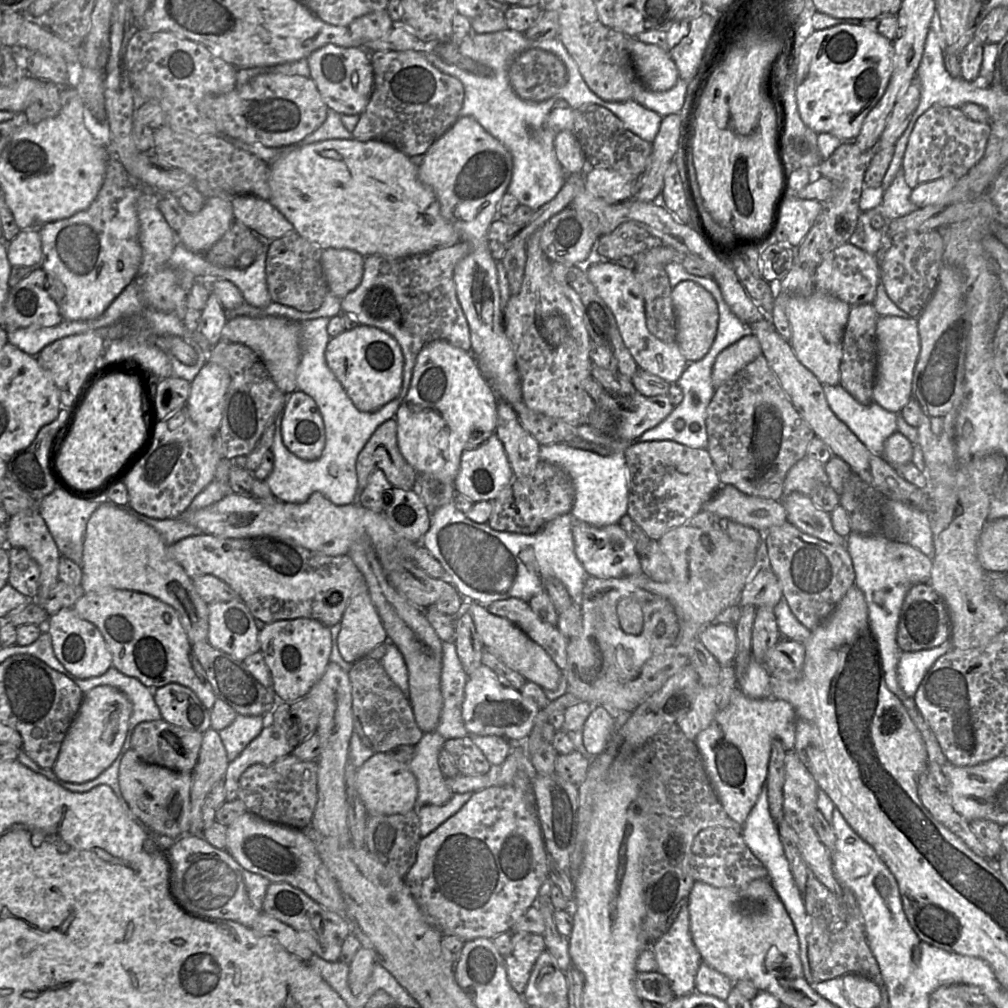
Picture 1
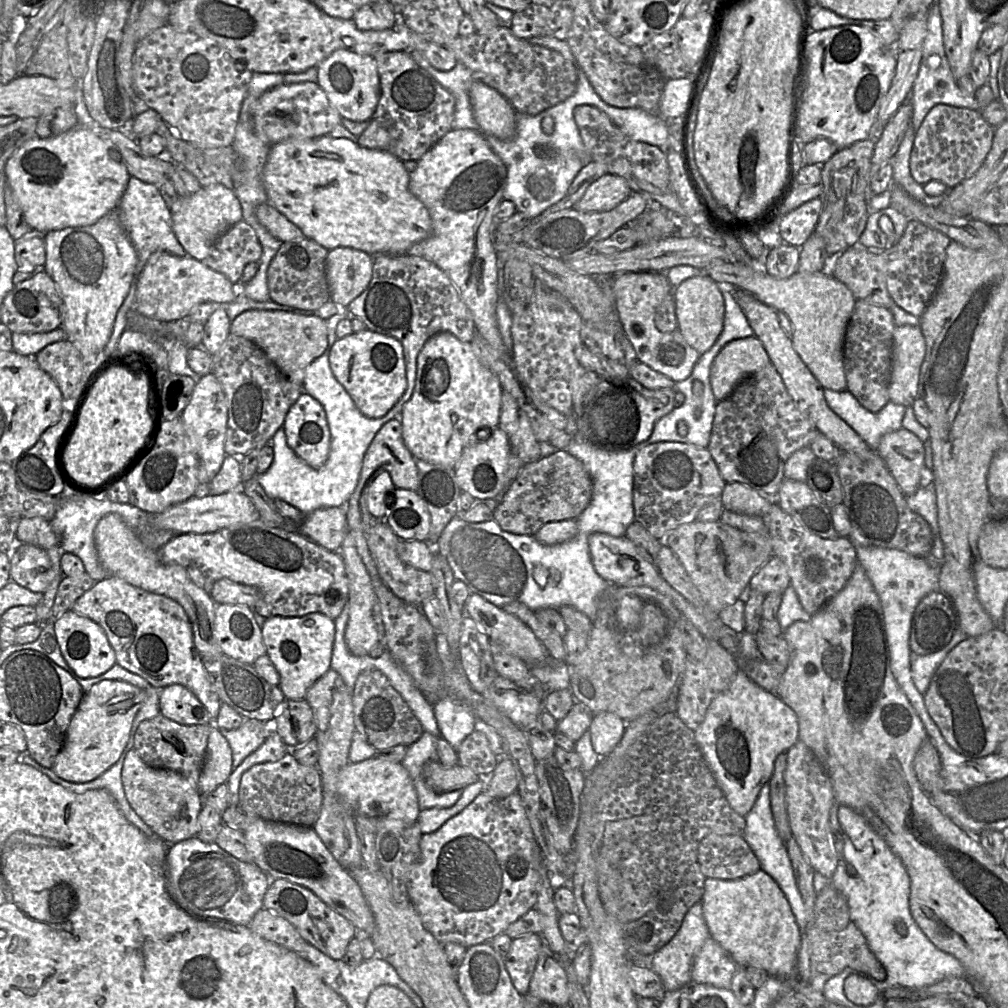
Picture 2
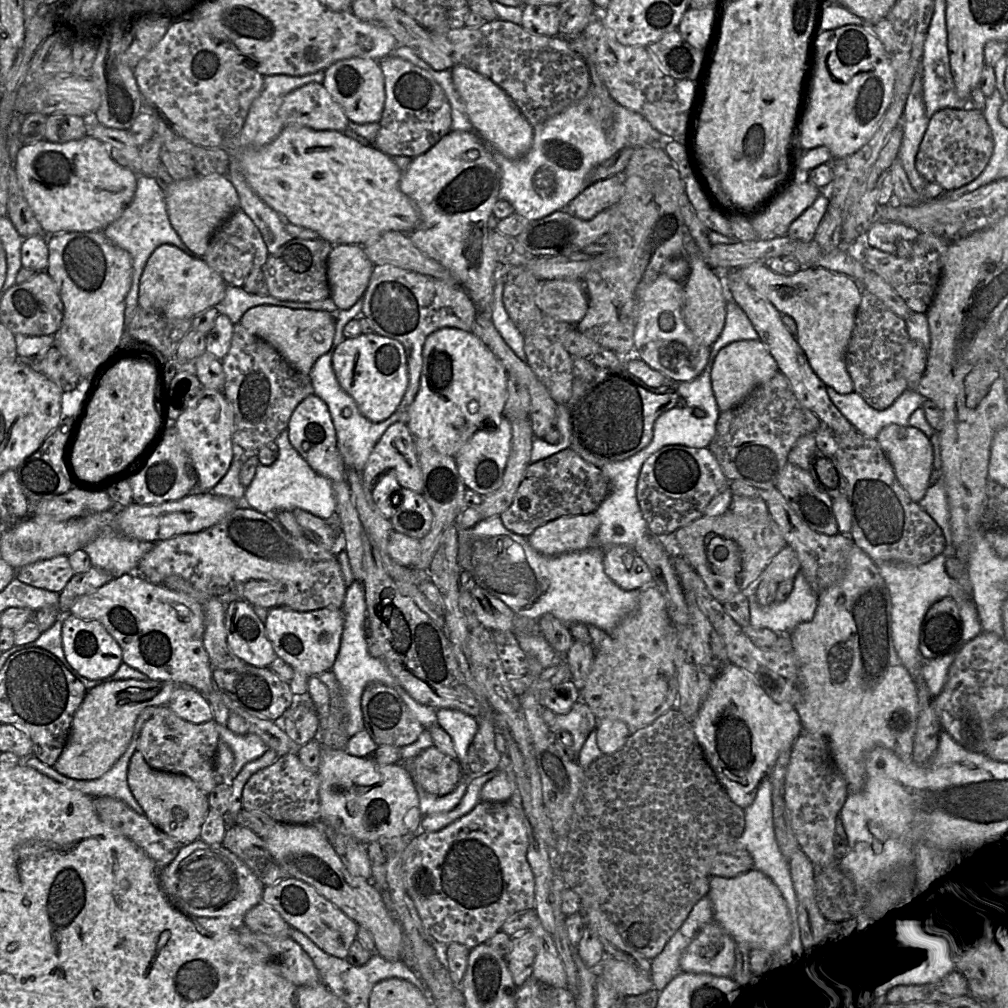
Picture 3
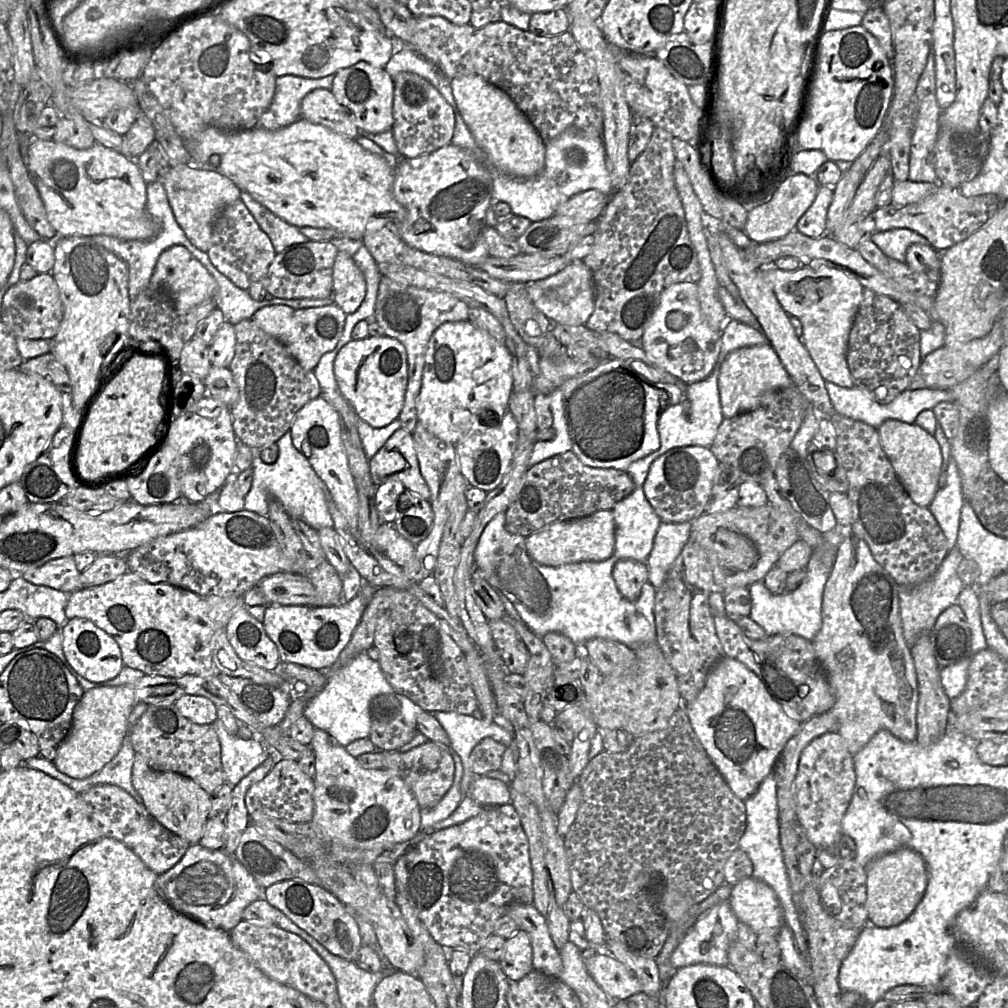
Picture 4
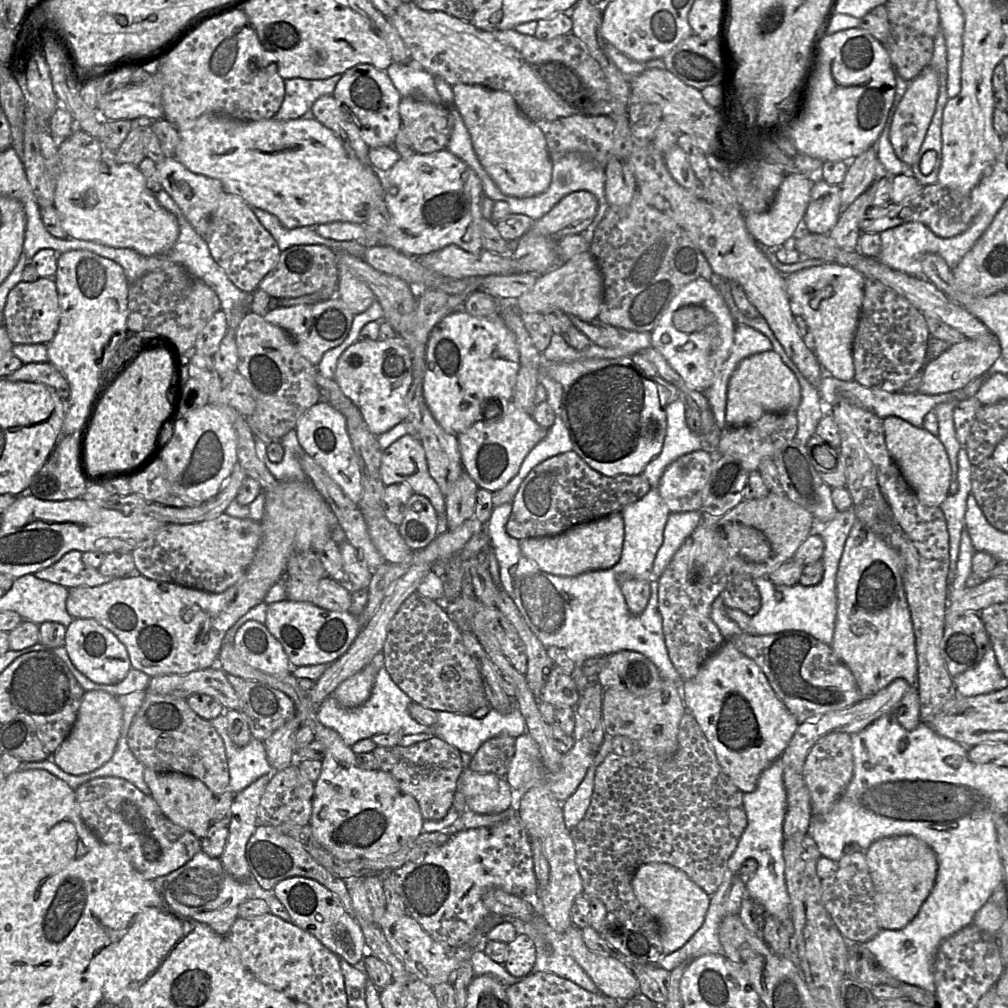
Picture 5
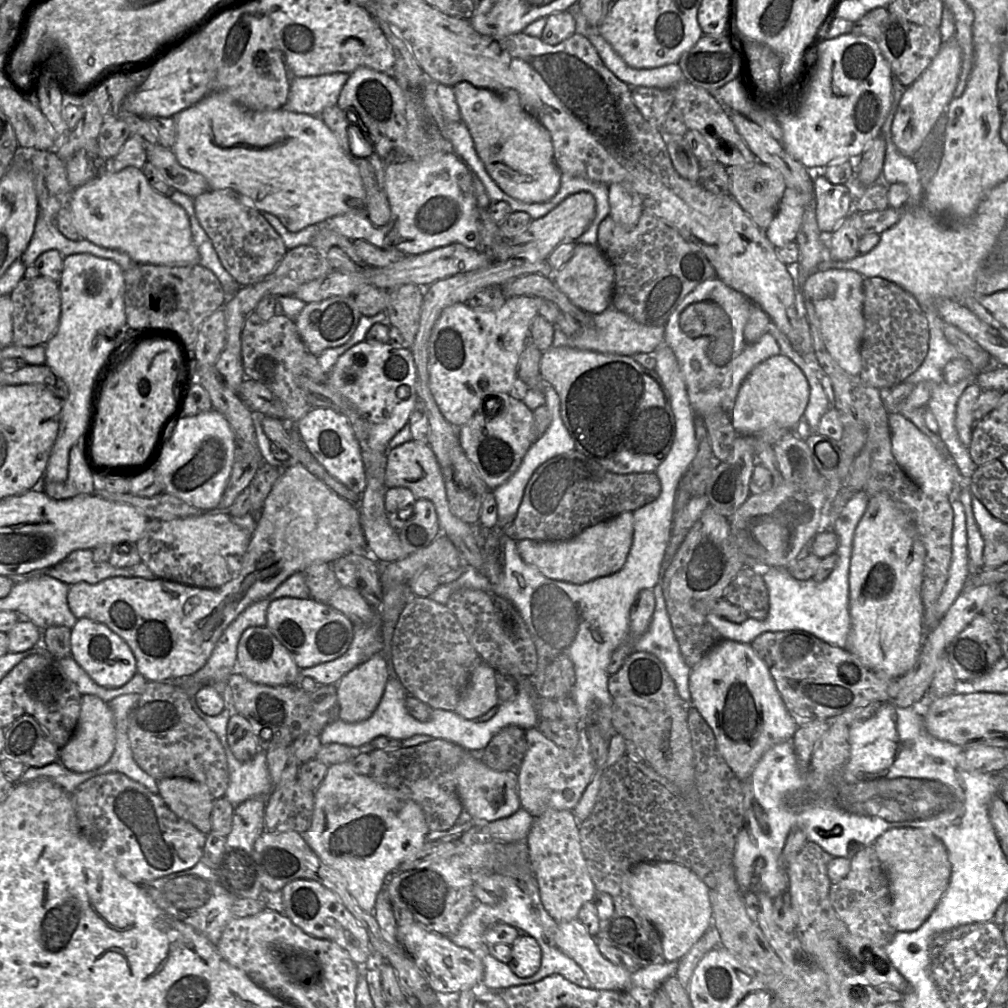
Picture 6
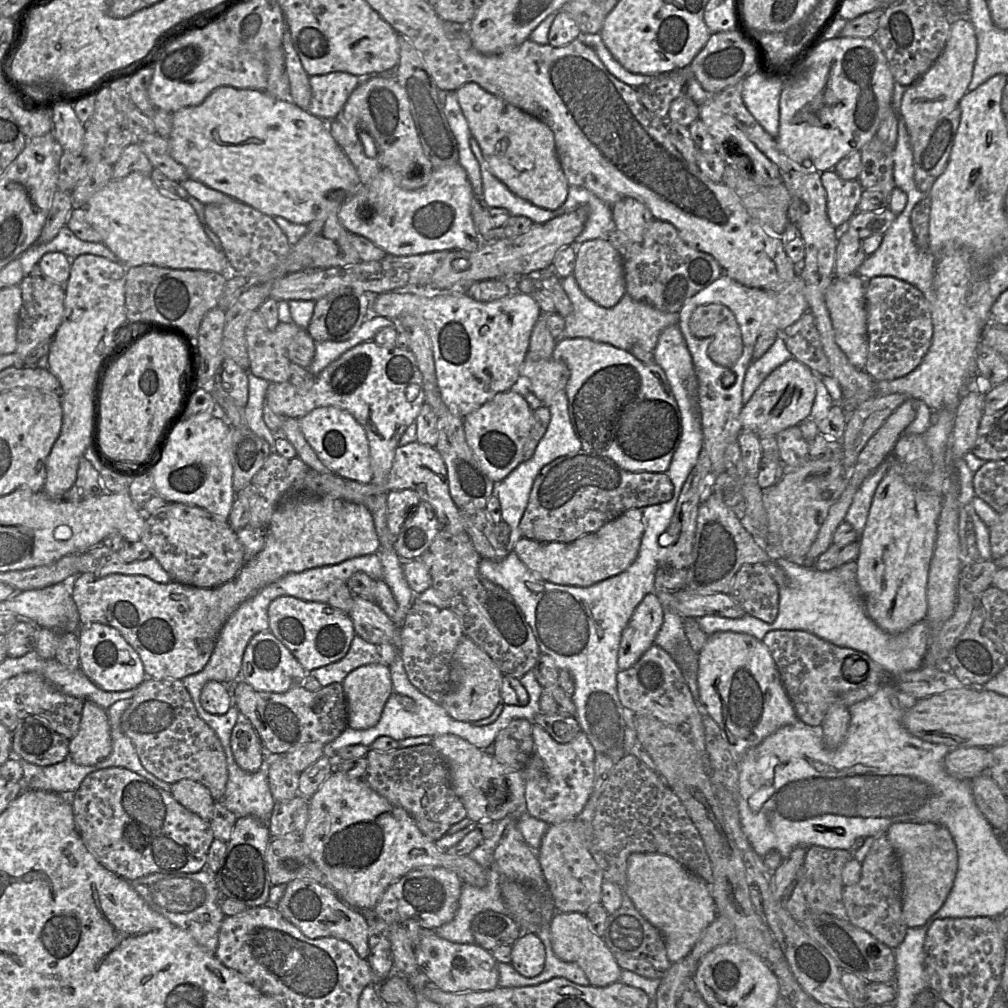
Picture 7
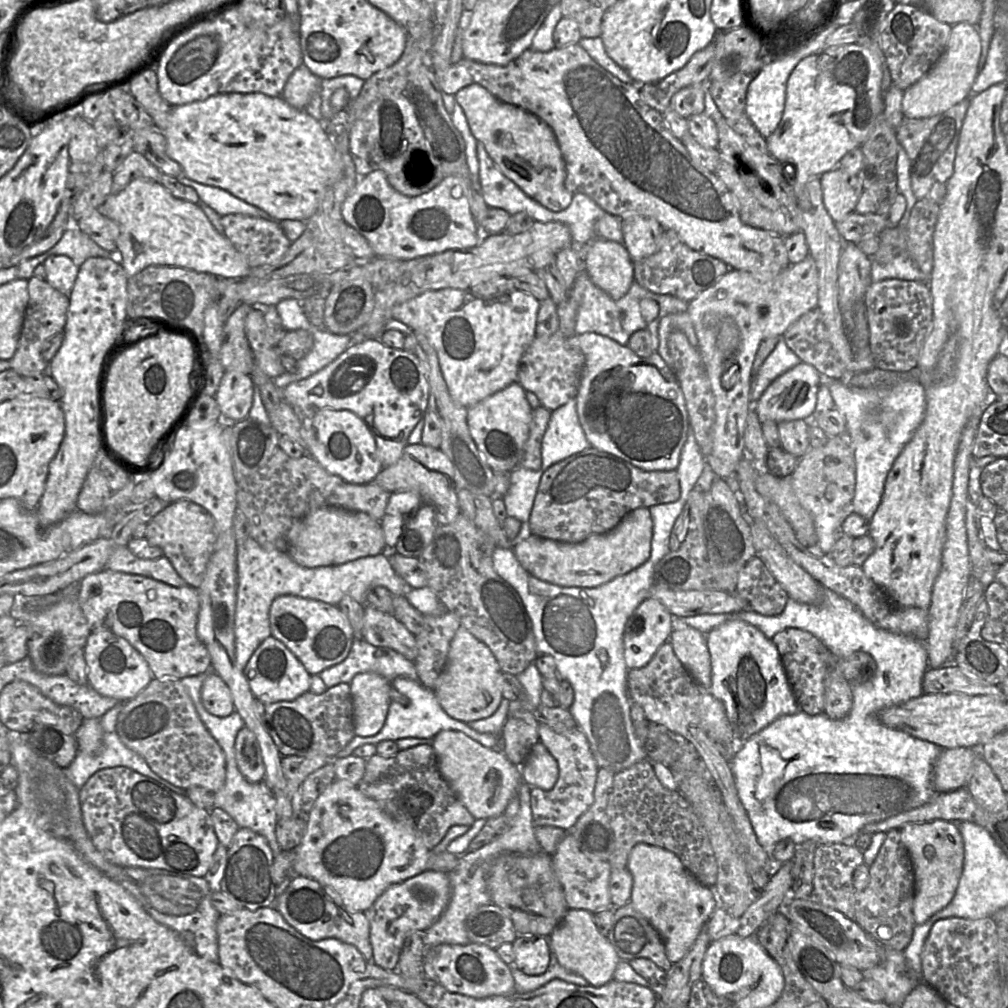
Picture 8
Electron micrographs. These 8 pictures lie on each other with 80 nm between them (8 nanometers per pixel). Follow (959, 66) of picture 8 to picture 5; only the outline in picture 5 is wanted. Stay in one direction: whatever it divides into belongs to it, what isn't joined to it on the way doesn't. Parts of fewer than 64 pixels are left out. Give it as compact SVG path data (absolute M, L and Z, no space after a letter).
M927 66L909 82L908 88L896 110L890 128L890 141L898 159L908 165L912 165L914 162L925 139L936 109L938 93L939 75L934 69Z

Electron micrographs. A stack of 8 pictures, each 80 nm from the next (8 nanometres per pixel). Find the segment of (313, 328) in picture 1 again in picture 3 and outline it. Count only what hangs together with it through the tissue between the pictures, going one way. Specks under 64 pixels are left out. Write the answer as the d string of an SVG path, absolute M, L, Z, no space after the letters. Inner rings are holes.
M360 298L348 310L341 310L334 314L336 318L336 327L332 347L327 353L317 359L309 373L314 388L314 395L321 398L328 406L336 431L338 448L346 467L352 468L360 473L362 473L371 452L387 428L392 424L399 422L398 410L396 410L388 419L379 423L373 423L366 419L360 413L354 399L342 389L333 371L333 353L336 347L346 339L343 335L344 326L353 319L359 320L359 317L361 316L361 309L362 298ZM284 430L275 440L278 457L270 466L259 463L256 474L245 490L244 504L265 515L274 515L279 511L302 509L324 520L329 520L336 512L336 500L331 482L316 473L295 450Z

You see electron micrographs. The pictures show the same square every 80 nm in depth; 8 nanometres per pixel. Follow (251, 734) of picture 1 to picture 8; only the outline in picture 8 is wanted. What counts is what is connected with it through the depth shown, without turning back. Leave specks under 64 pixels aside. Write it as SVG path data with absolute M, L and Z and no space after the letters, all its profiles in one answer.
M225 758L226 762L226 777L225 784L214 794L214 806L221 808L230 815L240 828L248 828L263 836L273 855L277 855L282 851L276 840L276 824L278 816L275 811L275 798L273 792L268 788L265 781L251 783L247 781L240 773L236 760Z

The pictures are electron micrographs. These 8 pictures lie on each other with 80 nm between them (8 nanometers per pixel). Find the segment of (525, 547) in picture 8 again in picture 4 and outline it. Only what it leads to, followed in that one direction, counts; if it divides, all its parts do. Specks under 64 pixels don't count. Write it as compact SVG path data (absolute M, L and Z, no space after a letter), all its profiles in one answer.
M602 510L583 518L554 522L527 537L525 544L532 559L550 567L607 560L613 555L615 548L615 521L612 511Z

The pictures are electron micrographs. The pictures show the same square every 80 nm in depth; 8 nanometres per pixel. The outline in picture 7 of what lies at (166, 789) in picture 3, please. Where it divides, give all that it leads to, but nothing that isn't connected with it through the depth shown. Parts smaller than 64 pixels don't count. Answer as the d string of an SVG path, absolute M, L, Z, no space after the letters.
M182 779L171 785L171 795L187 810L210 821L215 800L200 782Z

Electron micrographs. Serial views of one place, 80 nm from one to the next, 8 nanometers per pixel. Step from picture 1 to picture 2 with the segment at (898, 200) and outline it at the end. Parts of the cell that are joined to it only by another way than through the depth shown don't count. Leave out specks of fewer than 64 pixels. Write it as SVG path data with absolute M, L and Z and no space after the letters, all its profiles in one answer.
M909 126L897 152L891 159L893 184L900 186L910 196L927 205L939 206L944 195L927 195L923 190L923 185L917 183L910 173L909 159L915 135L916 131Z

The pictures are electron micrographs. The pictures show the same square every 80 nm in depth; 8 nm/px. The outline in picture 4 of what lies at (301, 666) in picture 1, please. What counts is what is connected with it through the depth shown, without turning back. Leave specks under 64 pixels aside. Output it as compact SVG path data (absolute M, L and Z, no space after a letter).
M366 584L351 601L328 607L267 605L263 626L275 643L282 662L327 670L350 642L375 591Z

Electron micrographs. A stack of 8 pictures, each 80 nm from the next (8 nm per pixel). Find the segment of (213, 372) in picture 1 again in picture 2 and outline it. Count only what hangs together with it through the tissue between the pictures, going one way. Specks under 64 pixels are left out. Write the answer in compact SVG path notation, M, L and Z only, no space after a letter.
M213 373L202 376L196 383L181 418L198 453L199 482L209 484L221 469L227 455L224 448L228 422L227 398L222 385Z

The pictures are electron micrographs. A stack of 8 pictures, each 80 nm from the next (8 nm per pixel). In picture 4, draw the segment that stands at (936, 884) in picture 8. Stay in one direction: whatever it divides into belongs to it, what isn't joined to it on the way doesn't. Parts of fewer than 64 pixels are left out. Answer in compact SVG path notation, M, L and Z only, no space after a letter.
M908 848L876 857L866 868L868 923L882 928L904 922L915 910L927 888L928 871L920 854Z

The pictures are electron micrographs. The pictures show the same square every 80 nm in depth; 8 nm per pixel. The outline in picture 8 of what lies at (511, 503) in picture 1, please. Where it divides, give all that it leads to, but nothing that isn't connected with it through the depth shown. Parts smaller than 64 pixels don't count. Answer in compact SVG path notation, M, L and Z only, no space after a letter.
M589 447L551 465L543 472L528 523L531 535L577 543L593 534L610 531L637 508L674 502L679 496L680 484L675 470L644 471L615 455Z

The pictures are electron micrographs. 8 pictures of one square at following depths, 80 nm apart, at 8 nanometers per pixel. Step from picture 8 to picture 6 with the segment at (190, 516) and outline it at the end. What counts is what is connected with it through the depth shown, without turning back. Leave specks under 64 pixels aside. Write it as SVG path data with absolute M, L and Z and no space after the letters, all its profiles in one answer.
M227 510L206 511L207 513L202 515L182 519L149 519L142 537L136 543L141 563L144 563L158 579L198 588L219 589L232 580L241 568L252 534L232 522Z

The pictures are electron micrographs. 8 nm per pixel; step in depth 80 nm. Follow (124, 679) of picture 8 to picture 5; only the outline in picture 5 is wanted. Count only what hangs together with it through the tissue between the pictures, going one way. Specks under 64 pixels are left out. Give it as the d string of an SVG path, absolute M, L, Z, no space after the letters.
M73 619L67 627L64 646L74 666L97 684L117 684L132 668L126 647L111 631L92 619Z

